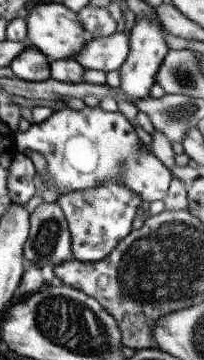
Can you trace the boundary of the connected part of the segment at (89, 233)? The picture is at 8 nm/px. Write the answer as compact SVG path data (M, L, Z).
M113 179L102 180L95 188L83 188L79 192L59 195L55 204L61 208L67 224L72 259L83 264L103 260L131 233L131 224L141 201L139 196L135 196L135 192Z

